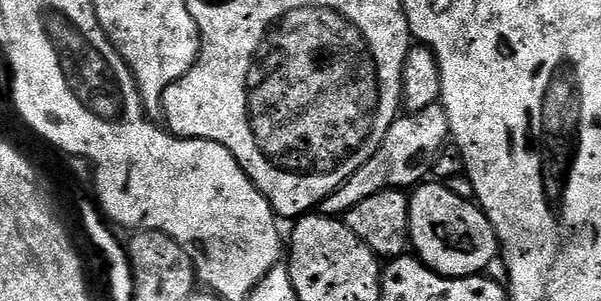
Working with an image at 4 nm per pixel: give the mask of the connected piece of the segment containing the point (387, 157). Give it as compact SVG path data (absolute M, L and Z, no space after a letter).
M439 104L417 114L405 113L397 117L390 132L386 132L386 140L382 140L378 152L374 152L374 156L370 156L370 160L362 164L354 176L350 176L350 180L346 180L334 193L324 198L318 207L319 213L343 216L350 208L354 208L354 204L362 204L362 200L370 200L370 196L383 190L404 190L421 185L433 173L436 158L449 138L448 117Z

